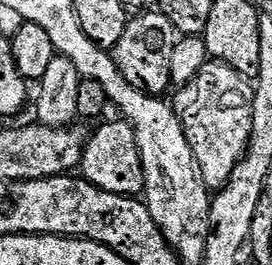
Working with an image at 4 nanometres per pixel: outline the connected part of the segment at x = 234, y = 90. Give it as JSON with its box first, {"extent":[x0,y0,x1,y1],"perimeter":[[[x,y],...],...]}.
{"extent":[173,62,252,189],"perimeter":[[[208,62],[189,83],[175,93],[173,107],[193,150],[199,179],[208,189],[223,188],[251,141],[252,81],[229,66]]]}

